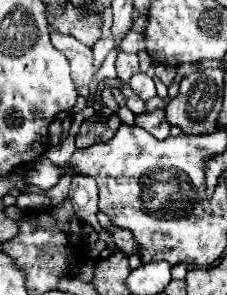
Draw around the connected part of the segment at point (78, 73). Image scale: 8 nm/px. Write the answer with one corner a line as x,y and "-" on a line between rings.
51,32
51,44
59,52
65,54
65,58
71,64
71,78
75,82
75,88
83,98
87,98
89,96
89,82
95,74
91,50
85,44
81,44
79,40
73,40
73,36
65,36
61,32

